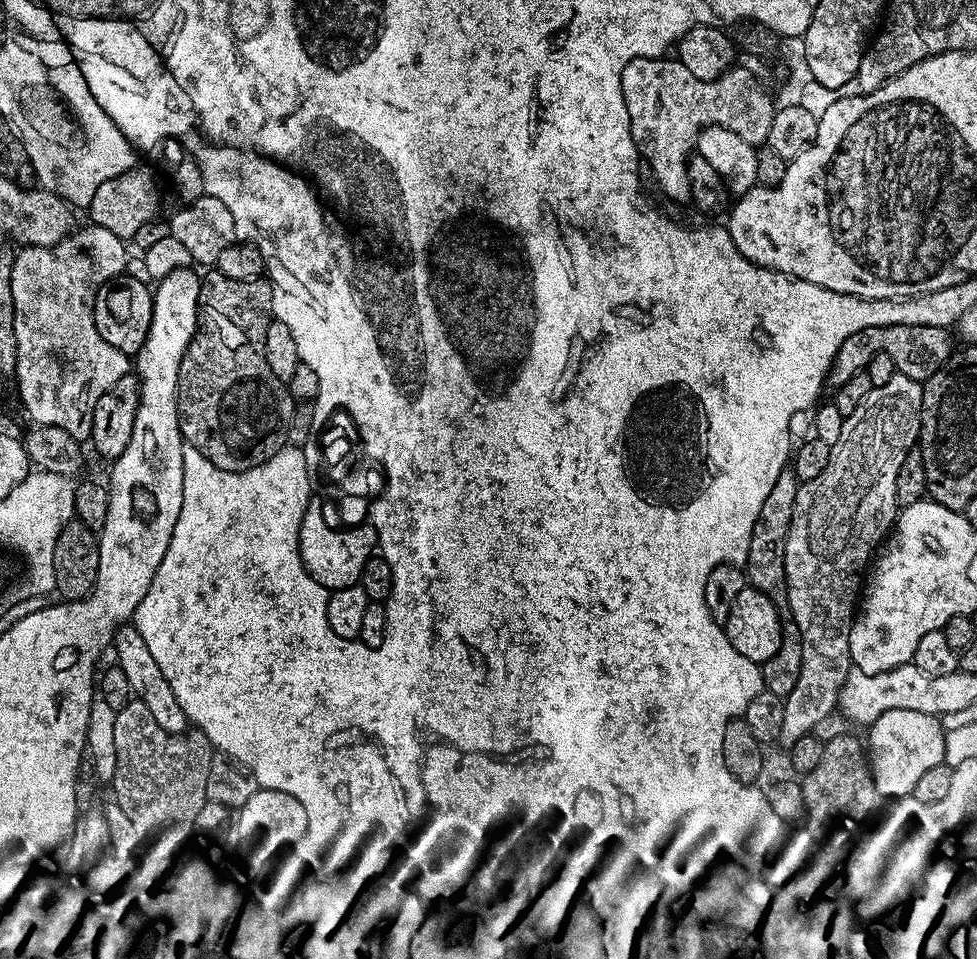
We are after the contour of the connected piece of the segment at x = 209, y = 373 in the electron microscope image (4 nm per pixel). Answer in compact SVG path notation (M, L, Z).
M215 270L209 272L209 276L205 275L200 282L200 309L196 311L196 333L192 336L192 341L188 343L186 354L182 354L182 366L178 366L176 413L180 419L180 434L183 436L187 447L201 452L215 468L221 468L227 472L245 472L273 458L274 454L288 444L288 431L297 401L293 400L289 394L287 383L274 378L274 373L270 370L270 366L266 366L266 358L264 357L266 326L272 316L272 298L274 295L271 283L264 278L250 282L238 282L238 278L226 278L226 274L221 272Z

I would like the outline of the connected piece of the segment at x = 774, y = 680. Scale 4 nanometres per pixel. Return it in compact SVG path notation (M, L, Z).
M786 470L778 474L778 482L774 482L774 490L762 502L762 510L758 510L758 522L754 522L754 530L750 534L750 550L746 561L746 580L753 588L757 588L770 602L774 602L776 612L780 616L782 642L778 646L778 654L760 665L760 673L764 679L764 691L773 692L785 697L794 690L798 682L798 674L802 674L802 638L798 634L798 626L792 621L792 611L788 605L788 583L786 582L786 538L790 530L790 518L794 514L794 498L798 481L795 472Z

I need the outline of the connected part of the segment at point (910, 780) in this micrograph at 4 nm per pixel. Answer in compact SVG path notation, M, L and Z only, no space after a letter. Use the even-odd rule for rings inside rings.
M886 710L867 729L866 751L870 757L877 797L908 798L914 782L925 770L944 763L945 727L941 717L918 714L918 710Z

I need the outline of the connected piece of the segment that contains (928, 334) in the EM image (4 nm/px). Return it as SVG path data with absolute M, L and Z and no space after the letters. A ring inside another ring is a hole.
M870 326L866 330L858 330L858 334L850 334L850 338L842 342L828 371L827 387L835 390L850 382L854 374L867 369L874 354L887 354L899 375L926 381L954 355L951 335L953 333L949 329L938 326Z

